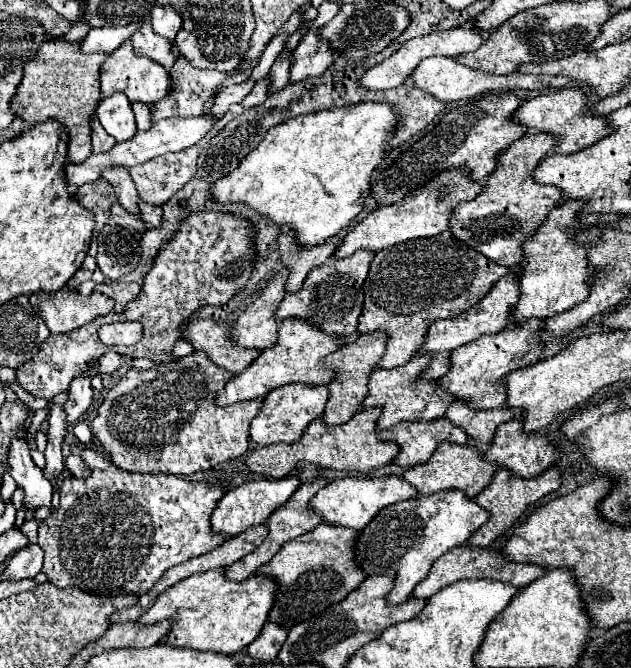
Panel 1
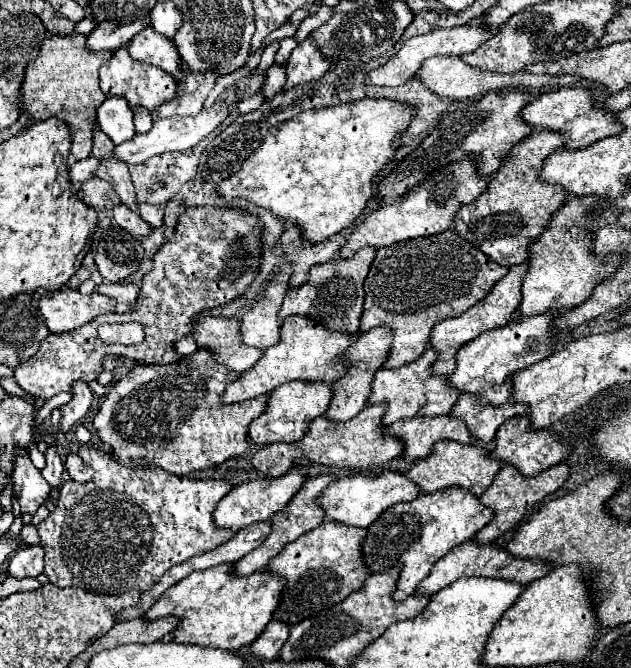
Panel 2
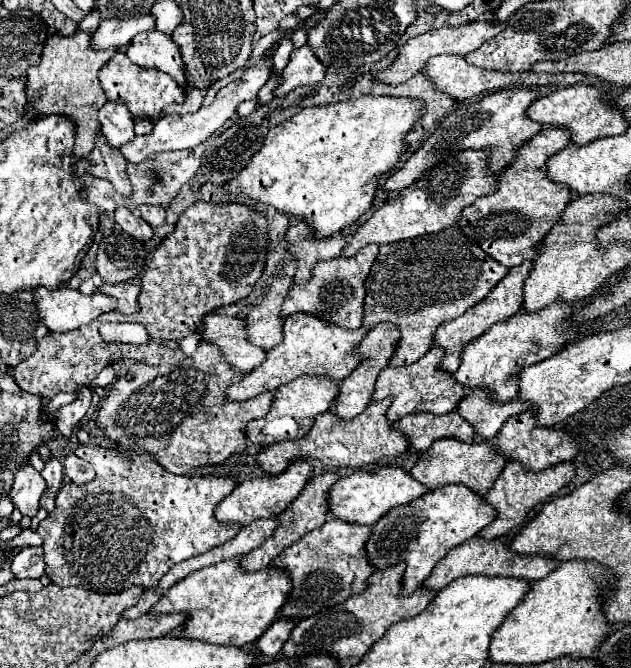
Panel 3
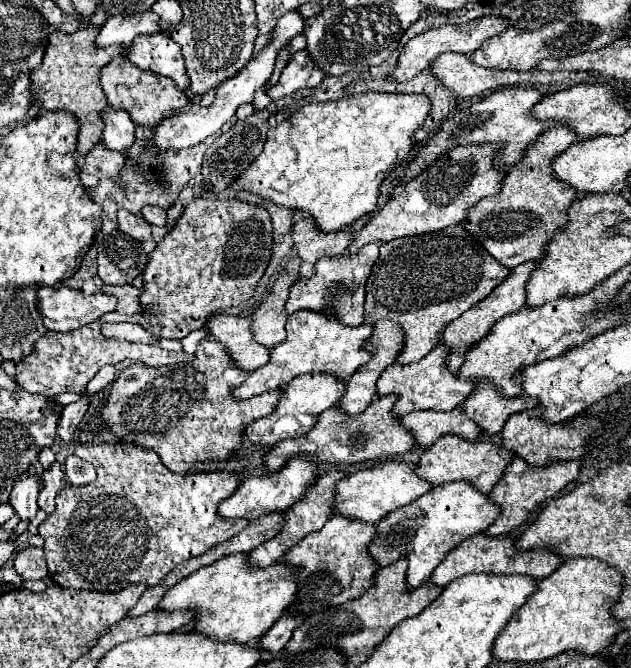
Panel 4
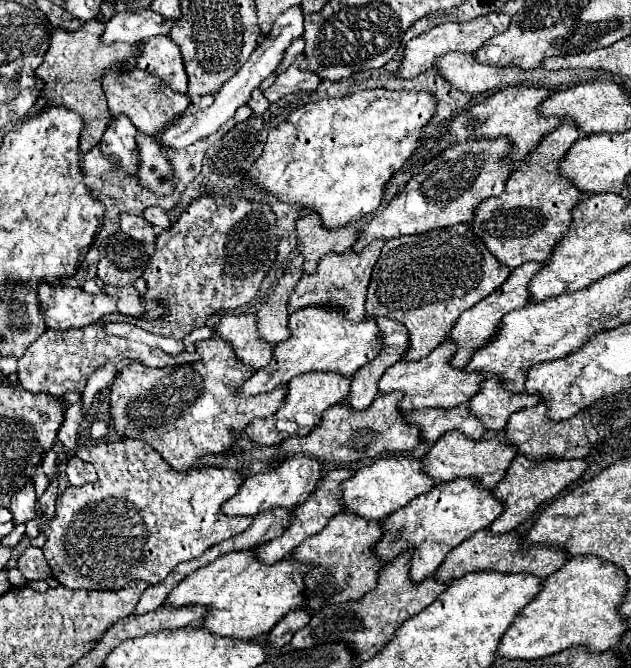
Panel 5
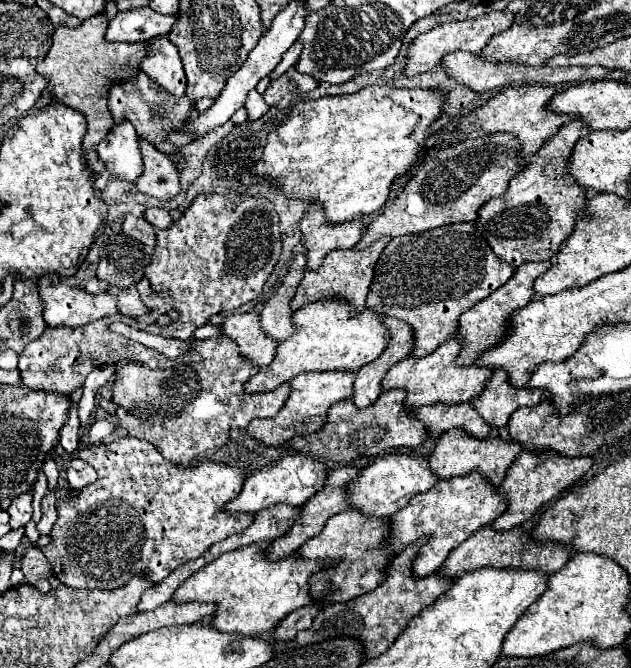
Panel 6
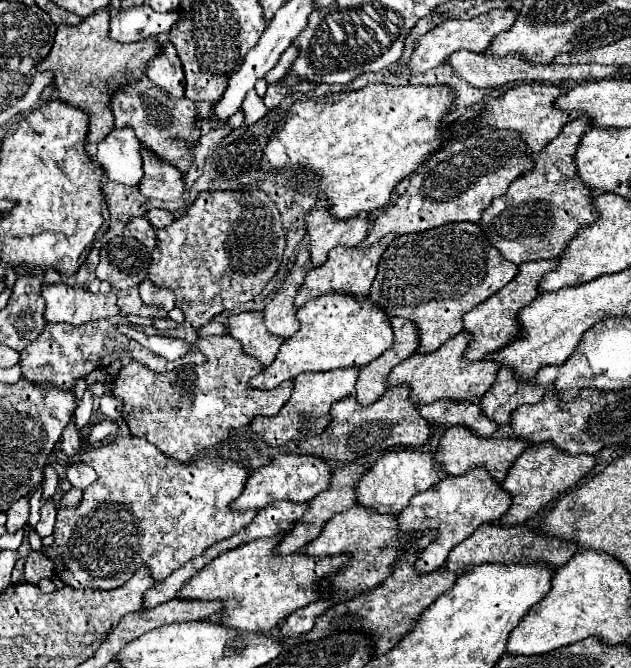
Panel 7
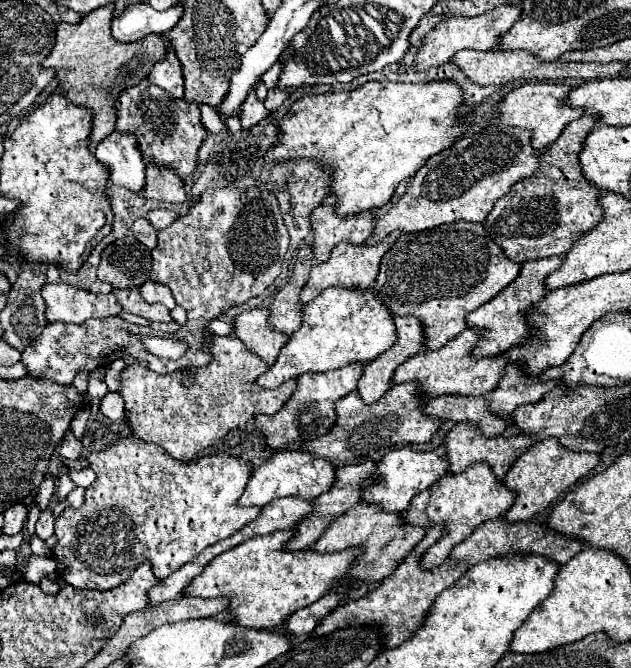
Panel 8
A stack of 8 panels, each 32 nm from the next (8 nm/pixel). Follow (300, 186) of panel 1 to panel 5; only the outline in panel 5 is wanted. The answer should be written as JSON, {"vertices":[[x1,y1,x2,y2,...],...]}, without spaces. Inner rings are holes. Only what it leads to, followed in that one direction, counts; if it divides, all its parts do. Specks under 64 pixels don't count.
{"vertices":[[368,88,344,98,328,98,302,104,290,112,286,122,268,132,264,154,248,172,248,180,252,180,258,188,268,190,282,202,302,204,316,210,322,216,322,224,326,228,350,224,380,208,388,180,400,172,402,166,414,156,416,148,422,144,420,132,434,114,436,98,422,90,408,92]]}

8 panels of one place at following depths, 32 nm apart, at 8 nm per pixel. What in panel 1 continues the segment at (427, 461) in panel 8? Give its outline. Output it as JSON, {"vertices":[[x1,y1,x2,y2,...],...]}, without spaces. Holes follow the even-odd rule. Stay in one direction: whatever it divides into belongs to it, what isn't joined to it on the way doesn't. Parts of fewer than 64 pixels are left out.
{"vertices":[[382,476,382,478,338,478,332,480,328,486,324,486,310,502,310,506,322,516,322,522,328,524,340,524,346,528,366,528,368,520,376,516,382,508,402,502,402,500,412,500,416,496,416,488,408,484,402,476]]}

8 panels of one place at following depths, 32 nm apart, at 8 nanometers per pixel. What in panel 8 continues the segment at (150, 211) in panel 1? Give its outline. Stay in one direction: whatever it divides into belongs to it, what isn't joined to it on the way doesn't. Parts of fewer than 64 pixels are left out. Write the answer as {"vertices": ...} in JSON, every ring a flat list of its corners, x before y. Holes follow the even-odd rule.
{"vertices":[[152,210,152,212,148,214,148,220,150,220,150,224,152,224,156,230,164,230,164,228,168,228,172,222,178,220,178,214,172,212,172,210]]}

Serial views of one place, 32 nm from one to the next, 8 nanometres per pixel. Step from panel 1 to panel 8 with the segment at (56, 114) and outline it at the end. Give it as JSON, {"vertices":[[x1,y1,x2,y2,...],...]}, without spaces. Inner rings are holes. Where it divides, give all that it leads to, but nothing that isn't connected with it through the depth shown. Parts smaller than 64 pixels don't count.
{"vertices":[[114,2,106,4,104,8,96,8,96,12,88,12,88,16,84,16,78,24,62,22,58,26,54,50,42,62,44,68,56,68,62,94,68,100,72,100,78,106,88,106,94,110,94,126,90,134,92,144,98,144,100,140,104,140,114,132,116,124,114,104,120,92,148,78,152,64,164,60,170,44,166,34,152,34,146,36,144,40,136,40,130,44,114,40,110,32,112,12,114,12]]}

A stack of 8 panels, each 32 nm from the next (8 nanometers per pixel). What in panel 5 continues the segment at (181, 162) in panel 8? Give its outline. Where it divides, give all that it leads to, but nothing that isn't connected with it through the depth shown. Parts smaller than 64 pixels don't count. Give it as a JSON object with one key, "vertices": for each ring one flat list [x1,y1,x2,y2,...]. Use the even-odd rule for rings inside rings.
{"vertices":[[120,68,110,70,104,76,104,92,108,98,108,110,114,118,120,114,126,114,140,132,144,132,152,138,156,138,156,132,160,132,160,128,164,128,164,124,172,124,172,120,176,120,176,116,184,114,188,110,188,106,192,104,190,100,184,100,184,94,172,92,156,76,152,76,144,70,138,70,138,68,134,68,132,72,120,72]]}

